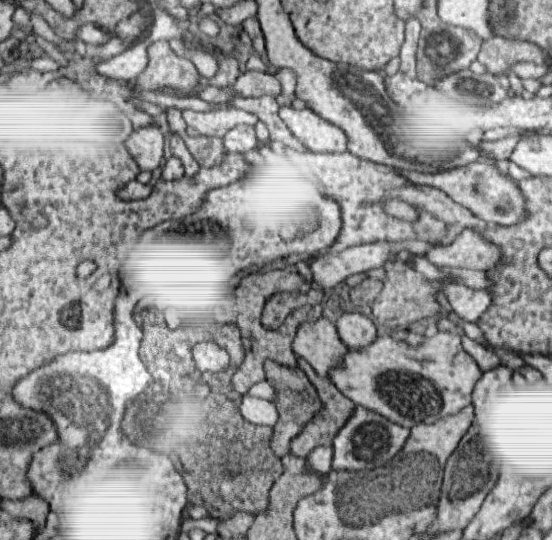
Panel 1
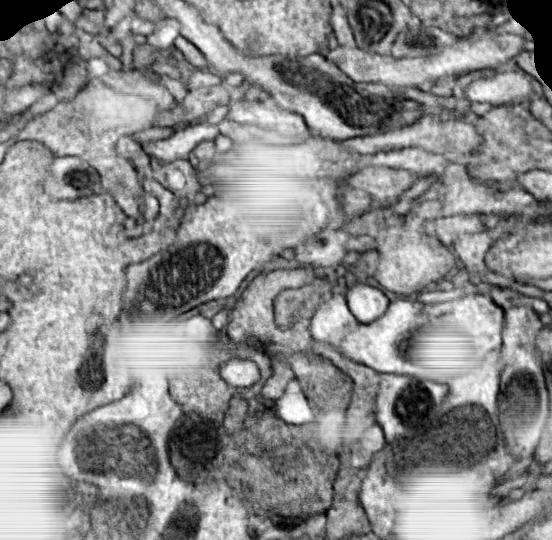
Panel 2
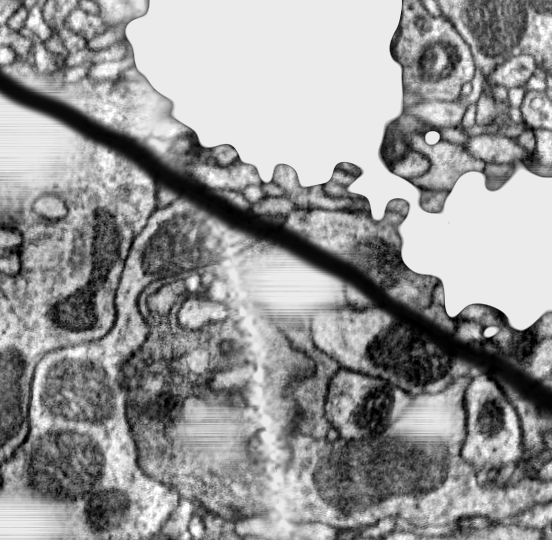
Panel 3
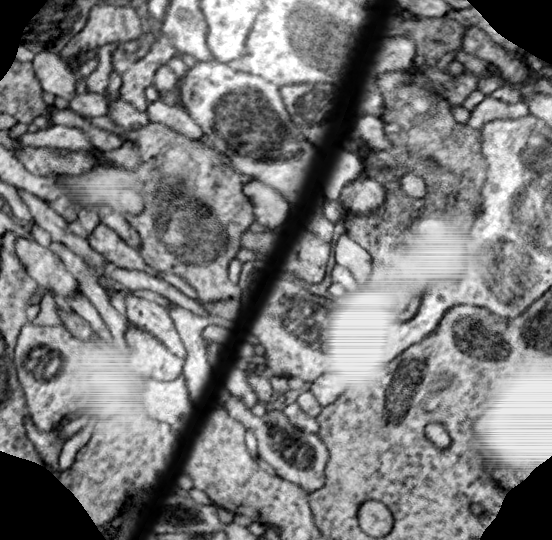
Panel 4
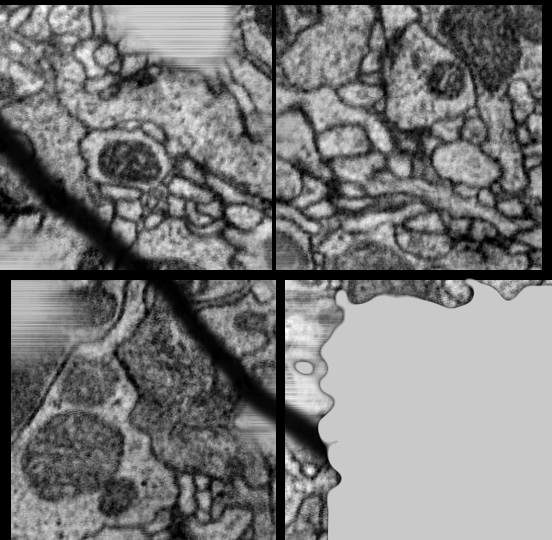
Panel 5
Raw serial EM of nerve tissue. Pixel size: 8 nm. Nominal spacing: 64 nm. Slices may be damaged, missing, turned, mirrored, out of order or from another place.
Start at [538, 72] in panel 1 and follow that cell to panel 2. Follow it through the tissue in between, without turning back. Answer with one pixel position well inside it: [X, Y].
[477, 6]

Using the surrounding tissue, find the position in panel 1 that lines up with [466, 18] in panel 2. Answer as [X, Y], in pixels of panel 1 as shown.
[529, 82]

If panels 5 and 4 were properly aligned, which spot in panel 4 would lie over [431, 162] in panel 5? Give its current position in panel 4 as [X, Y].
[85, 296]

